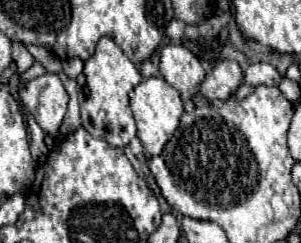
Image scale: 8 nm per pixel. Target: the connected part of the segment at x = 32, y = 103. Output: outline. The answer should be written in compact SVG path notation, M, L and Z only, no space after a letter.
M45 73L33 79L25 89L19 89L19 99L23 109L37 119L45 133L59 133L69 103L69 93L65 91L59 75Z

